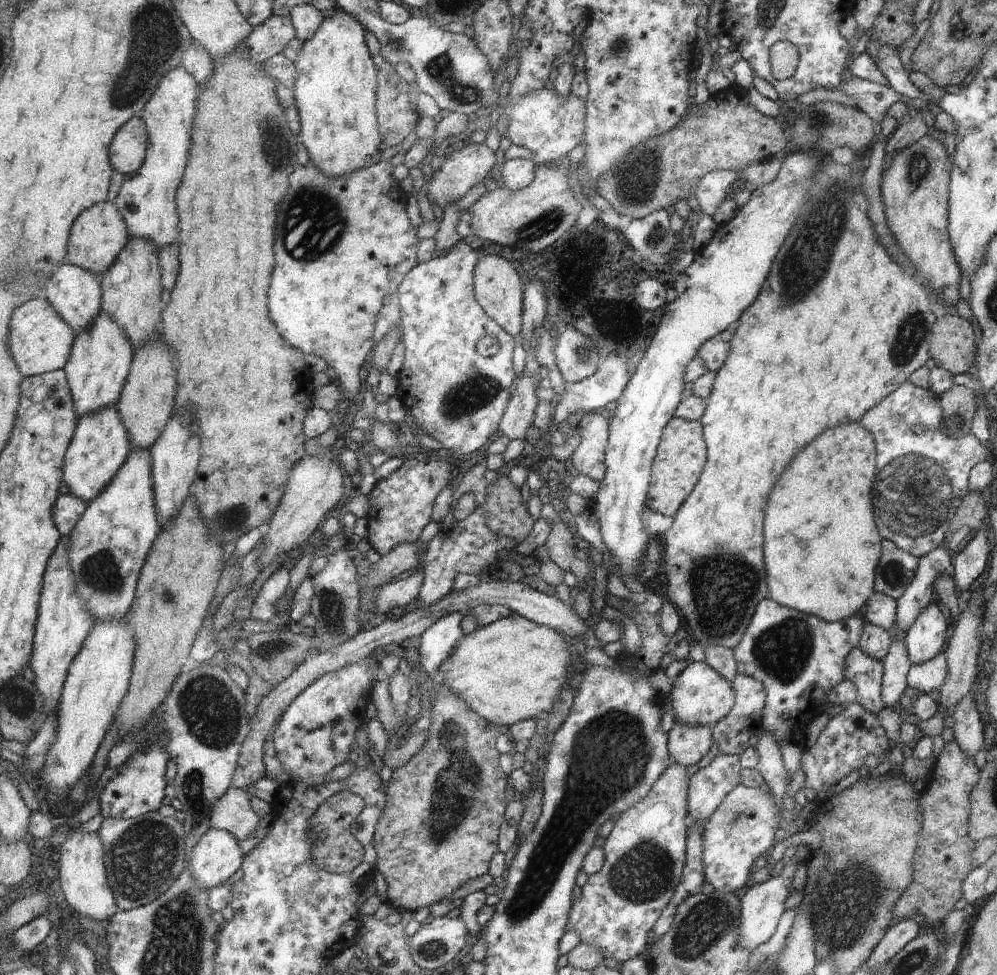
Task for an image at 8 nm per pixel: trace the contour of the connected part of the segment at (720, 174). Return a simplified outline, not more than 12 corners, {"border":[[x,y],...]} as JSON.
{"border":[[734,172],[705,173],[693,191],[701,214],[712,216],[737,185]]}

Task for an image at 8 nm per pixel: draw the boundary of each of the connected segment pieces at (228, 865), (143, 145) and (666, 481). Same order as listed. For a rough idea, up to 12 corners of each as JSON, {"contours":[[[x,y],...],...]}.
{"contours":[[[211,829],[187,865],[205,890],[228,882],[243,862],[239,838]],[[133,117],[112,142],[112,165],[125,176],[143,165],[148,126]],[[673,417],[653,462],[648,508],[674,517],[705,459],[699,422]]]}

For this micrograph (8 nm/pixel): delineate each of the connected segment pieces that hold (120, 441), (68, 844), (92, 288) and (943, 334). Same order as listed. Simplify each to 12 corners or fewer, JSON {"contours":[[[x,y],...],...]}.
{"contours":[[[117,405],[80,416],[64,460],[89,503],[117,476],[132,439]],[[81,825],[61,845],[61,894],[72,913],[116,914],[99,830]],[[65,262],[42,295],[76,336],[103,309],[101,278]],[[959,315],[933,324],[928,358],[949,374],[974,364],[976,328]]]}

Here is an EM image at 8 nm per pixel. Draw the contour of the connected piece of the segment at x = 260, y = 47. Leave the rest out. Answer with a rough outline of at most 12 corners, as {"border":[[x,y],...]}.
{"border":[[290,15],[254,27],[247,44],[265,62],[297,38]]}

